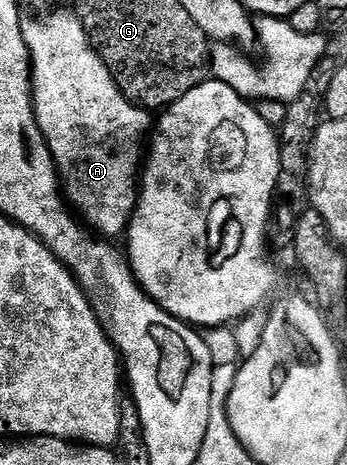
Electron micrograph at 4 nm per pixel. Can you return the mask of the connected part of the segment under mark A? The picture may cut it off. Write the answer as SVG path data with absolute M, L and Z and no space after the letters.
M55 16L54 20L46 20L46 24L34 24L34 28L26 28L24 42L30 44L34 123L41 130L42 137L50 148L50 154L64 181L69 203L76 212L78 207L77 215L87 225L90 223L95 228L95 233L125 233L130 223L130 213L136 207L136 181L140 176L138 147L142 144L142 133L150 128L146 117L134 112L135 108L130 108L130 105L118 96L118 92L114 91L114 85L107 79L101 64L98 64L98 60L95 60L86 48L82 31L79 31L77 24L69 23L68 18L60 19Z

